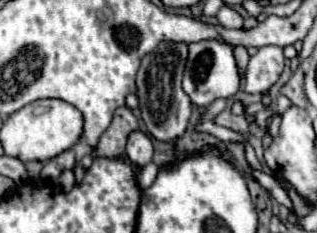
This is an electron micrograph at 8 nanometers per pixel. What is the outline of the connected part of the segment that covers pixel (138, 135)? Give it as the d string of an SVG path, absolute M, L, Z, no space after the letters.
M139 129L129 135L127 157L131 159L131 163L141 165L141 167L147 165L147 163L151 163L151 159L153 159L153 145L151 145L151 139L149 139L145 133L141 133Z

